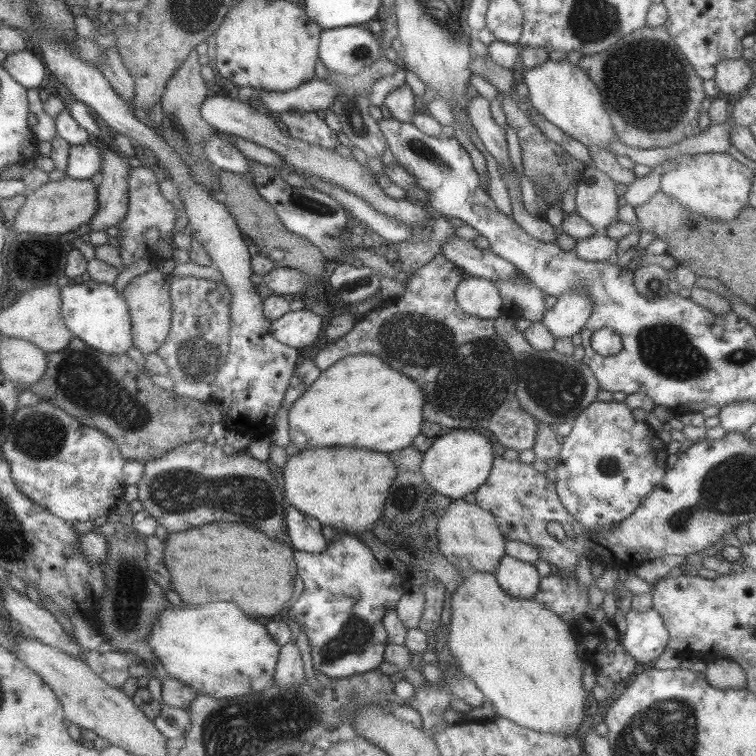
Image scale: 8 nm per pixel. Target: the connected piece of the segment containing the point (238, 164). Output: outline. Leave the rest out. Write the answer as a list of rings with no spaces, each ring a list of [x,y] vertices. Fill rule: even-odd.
[[[218,134],[210,138],[208,142],[203,142],[203,149],[214,168],[239,175],[251,173],[251,164],[241,150]]]

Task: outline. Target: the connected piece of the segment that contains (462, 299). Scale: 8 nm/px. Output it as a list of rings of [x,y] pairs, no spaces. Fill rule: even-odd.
[[[466,278],[458,283],[455,297],[466,314],[481,319],[496,319],[503,307],[499,288],[484,278]]]

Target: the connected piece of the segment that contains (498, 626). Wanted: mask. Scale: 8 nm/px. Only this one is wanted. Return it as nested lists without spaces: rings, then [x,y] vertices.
[[[472,572],[464,574],[464,578],[464,583],[452,595],[451,601],[452,622],[450,624],[449,647],[451,648],[453,657],[457,660],[456,667],[458,667],[458,670],[462,671],[470,680],[473,680],[476,686],[485,694],[487,700],[494,705],[497,712],[496,717],[511,720],[513,723],[519,724],[524,728],[531,728],[538,732],[579,735],[590,721],[584,715],[584,708],[586,708],[586,700],[588,700],[591,692],[586,692],[582,683],[582,673],[586,662],[578,656],[579,636],[576,630],[566,621],[562,620],[560,616],[557,616],[556,613],[550,611],[546,606],[539,604],[534,599],[514,598],[506,594],[500,588],[495,573]]]

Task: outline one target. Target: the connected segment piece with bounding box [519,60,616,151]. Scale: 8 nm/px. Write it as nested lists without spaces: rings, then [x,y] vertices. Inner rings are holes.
[[[548,60],[540,66],[525,69],[519,80],[528,86],[532,106],[548,122],[552,122],[572,139],[586,145],[592,151],[607,148],[616,140],[612,119],[606,112],[601,92],[580,66],[575,66],[568,60]]]

